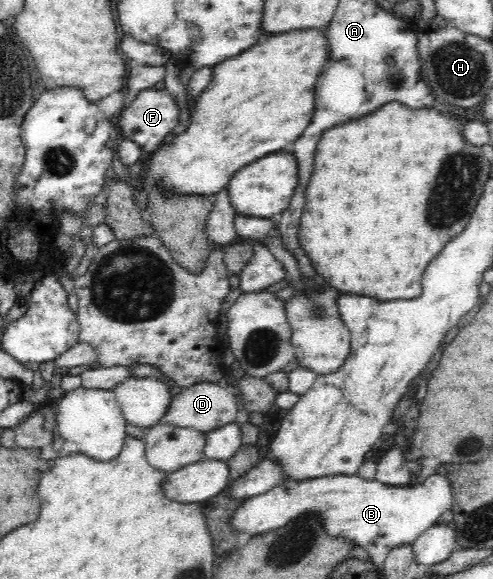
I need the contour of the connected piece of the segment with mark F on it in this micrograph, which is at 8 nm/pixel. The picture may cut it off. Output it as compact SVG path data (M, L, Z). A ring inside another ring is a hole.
M152 88L137 92L136 100L127 109L120 113L119 130L123 132L125 139L139 144L143 152L151 152L178 124L182 109L178 106L175 98L165 89L155 90Z

